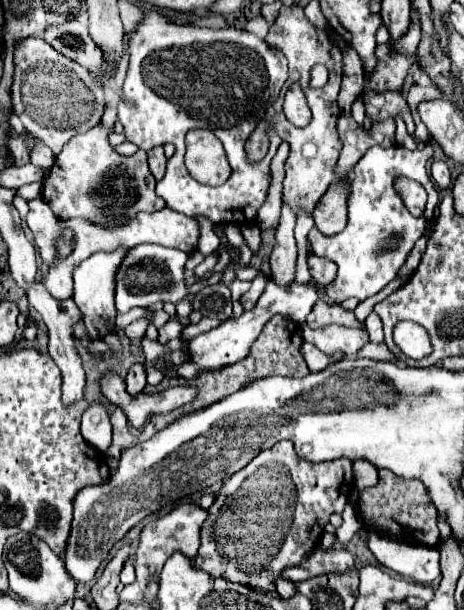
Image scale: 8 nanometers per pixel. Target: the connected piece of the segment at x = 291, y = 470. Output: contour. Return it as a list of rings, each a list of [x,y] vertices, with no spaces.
[[[282,440],[262,450],[246,468],[230,476],[202,526],[202,546],[194,564],[212,576],[224,576],[260,590],[274,590],[274,582],[286,566],[296,566],[322,538],[332,512],[342,512],[354,488],[351,461],[306,462],[298,458],[294,444]]]

